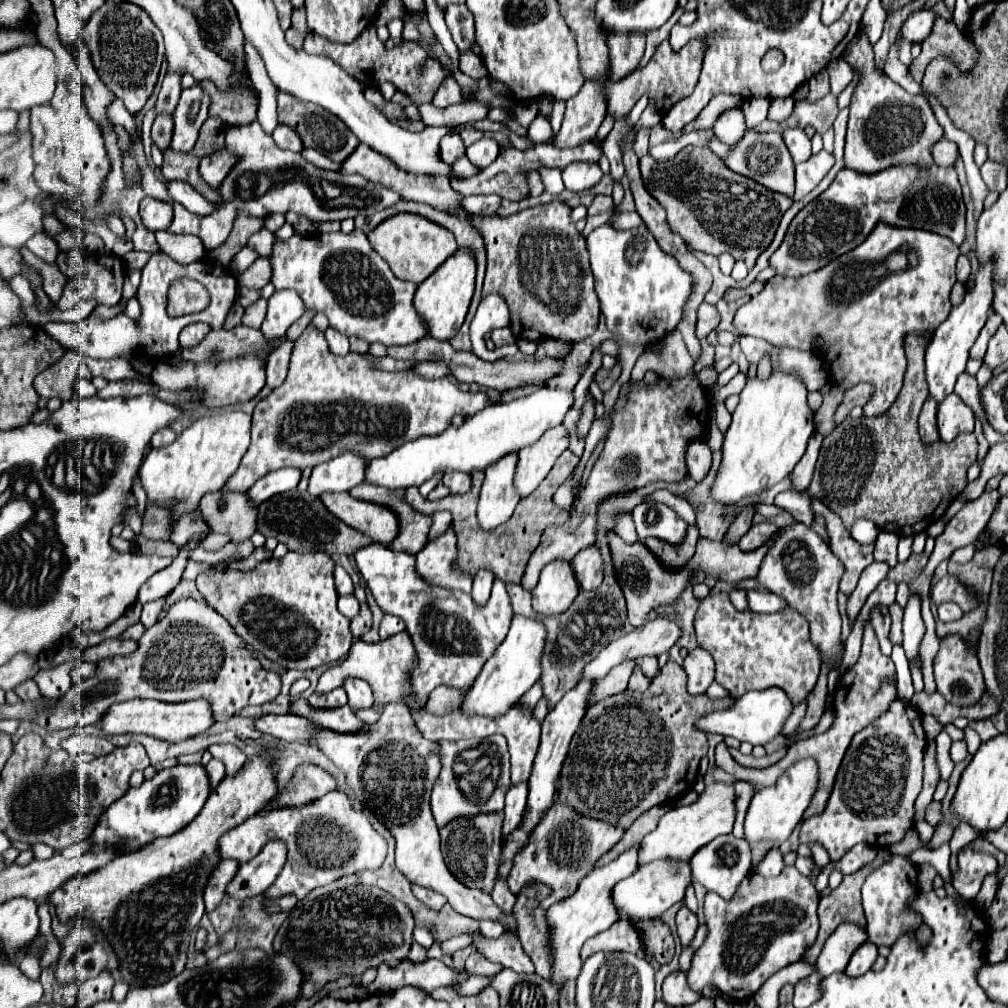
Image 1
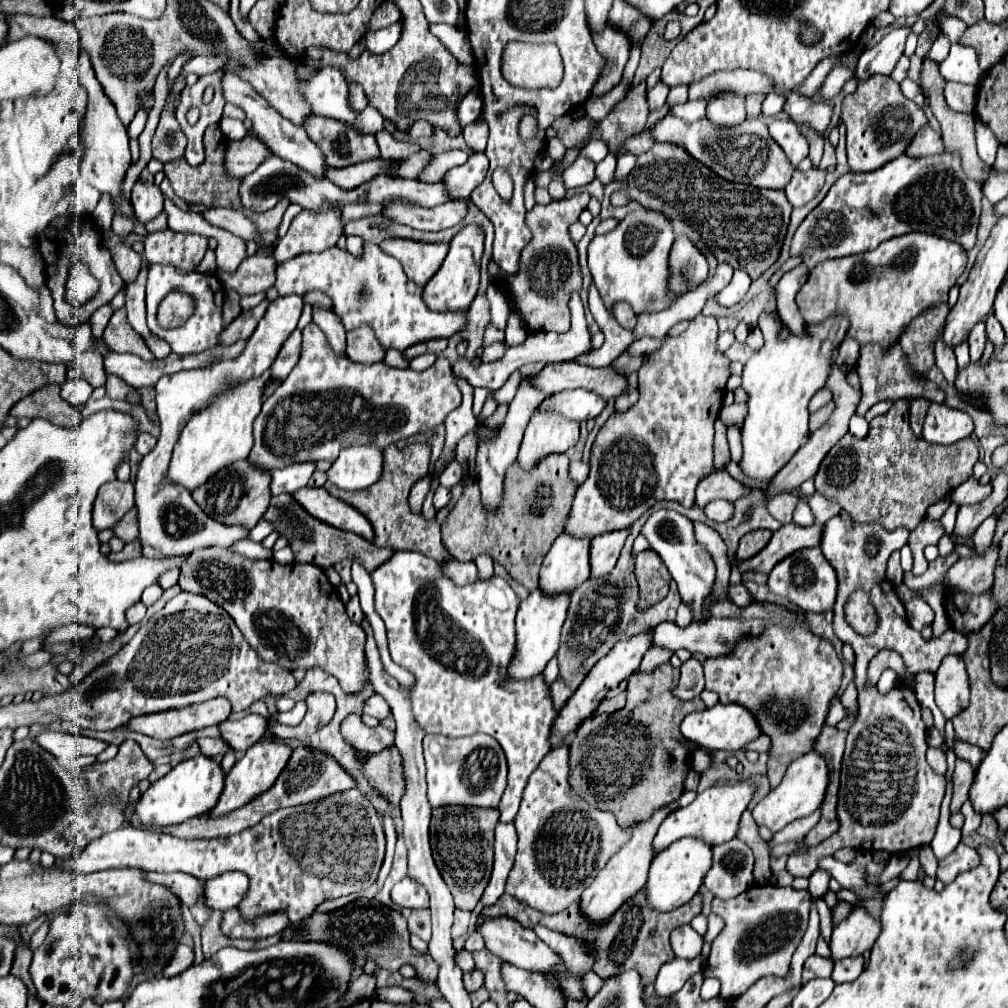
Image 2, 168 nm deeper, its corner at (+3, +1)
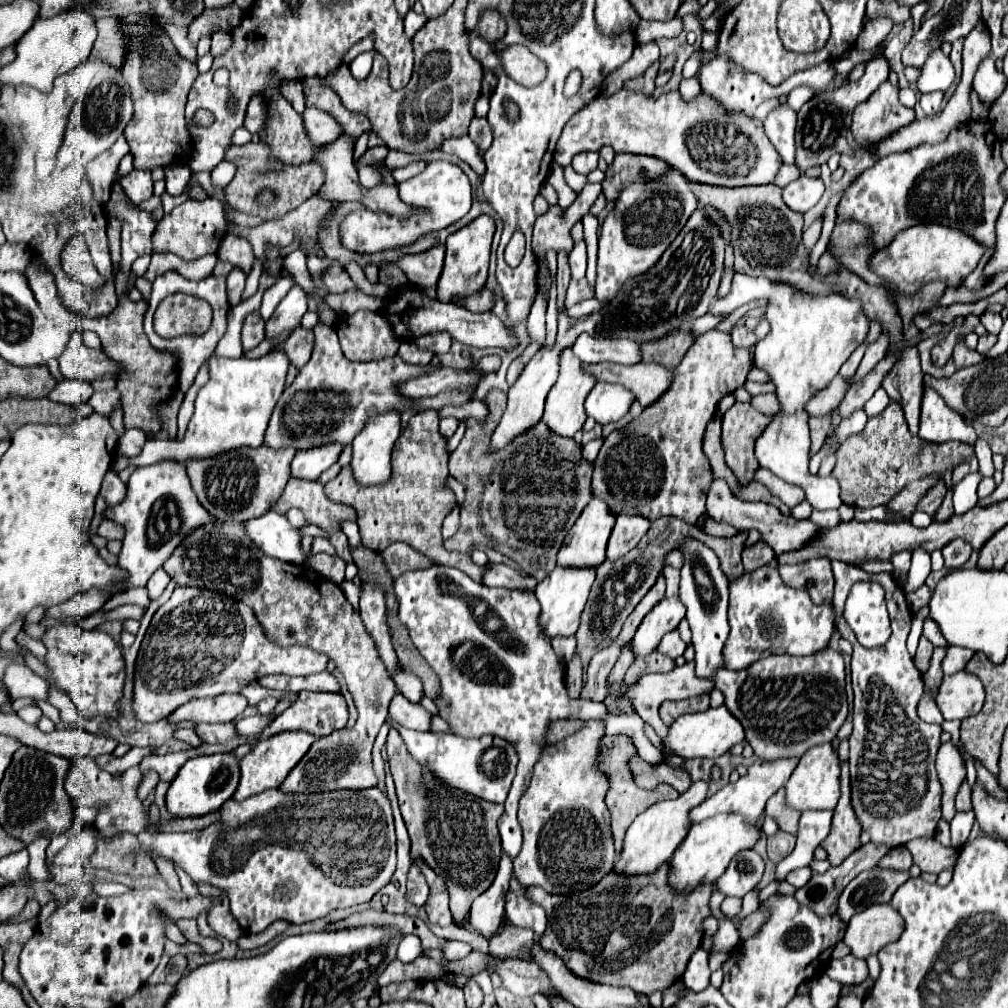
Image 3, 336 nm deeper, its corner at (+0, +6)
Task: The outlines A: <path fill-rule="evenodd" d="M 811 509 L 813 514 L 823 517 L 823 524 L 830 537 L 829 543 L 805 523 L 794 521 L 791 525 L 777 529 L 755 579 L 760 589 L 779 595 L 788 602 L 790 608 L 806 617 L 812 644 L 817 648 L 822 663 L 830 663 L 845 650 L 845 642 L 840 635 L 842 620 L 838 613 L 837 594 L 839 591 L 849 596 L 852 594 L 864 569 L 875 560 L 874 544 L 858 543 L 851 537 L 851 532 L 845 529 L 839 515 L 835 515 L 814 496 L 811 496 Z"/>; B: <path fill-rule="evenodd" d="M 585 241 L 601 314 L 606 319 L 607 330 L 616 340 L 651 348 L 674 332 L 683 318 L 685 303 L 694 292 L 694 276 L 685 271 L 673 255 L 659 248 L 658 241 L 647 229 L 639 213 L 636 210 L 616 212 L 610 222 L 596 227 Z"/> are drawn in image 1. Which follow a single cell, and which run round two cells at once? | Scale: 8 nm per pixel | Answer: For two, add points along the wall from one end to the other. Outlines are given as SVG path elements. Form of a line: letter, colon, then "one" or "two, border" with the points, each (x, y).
A: two, border (828, 543), (831, 552), (844, 568), (838, 584), (839, 590)
B: two, border (612, 221), (616, 228), (628, 229), (640, 225), (644, 226)

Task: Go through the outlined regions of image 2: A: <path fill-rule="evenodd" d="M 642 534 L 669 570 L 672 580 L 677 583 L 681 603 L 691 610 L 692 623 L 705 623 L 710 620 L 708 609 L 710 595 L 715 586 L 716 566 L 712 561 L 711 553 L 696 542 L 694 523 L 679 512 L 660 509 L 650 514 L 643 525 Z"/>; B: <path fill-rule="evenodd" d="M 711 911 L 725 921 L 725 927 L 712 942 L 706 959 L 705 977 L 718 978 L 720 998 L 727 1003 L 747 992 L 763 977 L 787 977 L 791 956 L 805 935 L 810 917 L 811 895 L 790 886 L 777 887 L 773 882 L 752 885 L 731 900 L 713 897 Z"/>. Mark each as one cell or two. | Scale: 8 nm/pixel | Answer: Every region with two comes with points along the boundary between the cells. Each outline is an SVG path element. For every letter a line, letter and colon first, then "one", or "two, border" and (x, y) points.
A: one
B: one

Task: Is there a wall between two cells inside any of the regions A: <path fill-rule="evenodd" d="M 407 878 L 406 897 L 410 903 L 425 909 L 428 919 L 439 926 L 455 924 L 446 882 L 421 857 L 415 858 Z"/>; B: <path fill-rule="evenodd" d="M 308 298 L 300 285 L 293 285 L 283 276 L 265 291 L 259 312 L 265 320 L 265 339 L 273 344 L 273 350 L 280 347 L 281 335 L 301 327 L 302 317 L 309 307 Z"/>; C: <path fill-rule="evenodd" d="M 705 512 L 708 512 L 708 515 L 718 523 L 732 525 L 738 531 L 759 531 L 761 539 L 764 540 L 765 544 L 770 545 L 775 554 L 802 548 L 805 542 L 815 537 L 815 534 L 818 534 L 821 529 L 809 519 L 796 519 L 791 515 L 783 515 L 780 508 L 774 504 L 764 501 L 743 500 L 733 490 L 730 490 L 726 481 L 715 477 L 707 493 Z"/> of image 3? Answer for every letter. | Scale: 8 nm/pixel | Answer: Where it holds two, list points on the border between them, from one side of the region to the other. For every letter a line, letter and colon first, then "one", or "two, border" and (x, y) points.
A: two, border (413, 863), (418, 867), (428, 886), (428, 896), (423, 907)
B: two, border (293, 285), (277, 303), (265, 322)
C: one

